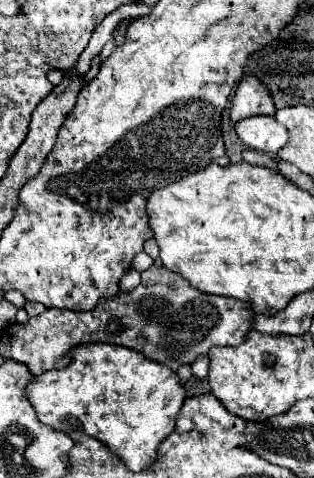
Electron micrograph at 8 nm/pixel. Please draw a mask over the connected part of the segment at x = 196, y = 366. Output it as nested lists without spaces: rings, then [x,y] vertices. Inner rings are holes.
[[[201,356],[201,358],[197,358],[197,360],[191,364],[191,368],[193,368],[193,374],[195,374],[195,376],[205,378],[207,372],[209,372],[209,356]]]

